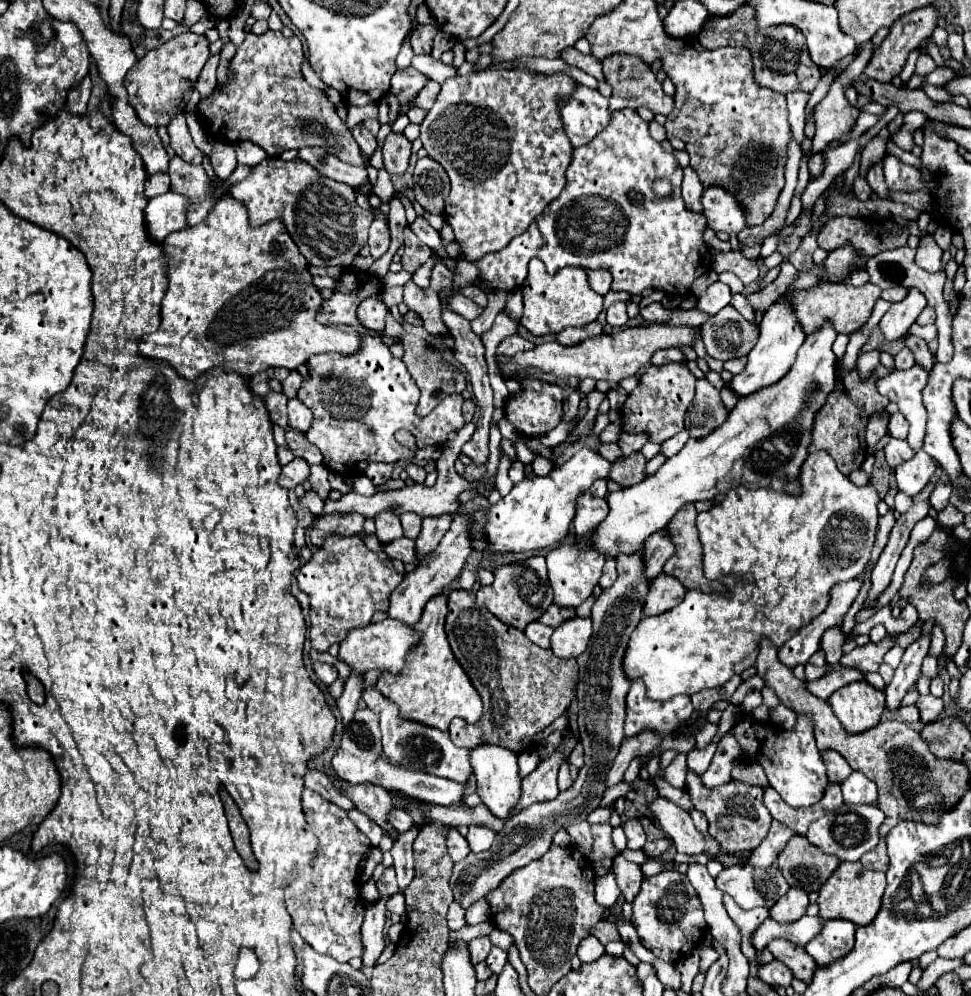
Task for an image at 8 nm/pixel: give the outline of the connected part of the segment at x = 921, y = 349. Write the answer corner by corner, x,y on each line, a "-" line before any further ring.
908,334
908,336
906,336
906,346
914,352
914,358
916,358
916,362
918,362
920,366
924,366
926,370
932,368
932,364
934,364
934,356
930,354
930,350
928,350
928,342
926,342
926,340

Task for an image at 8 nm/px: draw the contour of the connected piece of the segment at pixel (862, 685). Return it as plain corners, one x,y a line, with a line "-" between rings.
852,682
828,698
836,718
846,732
860,734
874,728
884,712
884,692
868,682

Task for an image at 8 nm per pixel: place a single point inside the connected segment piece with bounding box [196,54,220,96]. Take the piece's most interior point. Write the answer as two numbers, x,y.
207,81

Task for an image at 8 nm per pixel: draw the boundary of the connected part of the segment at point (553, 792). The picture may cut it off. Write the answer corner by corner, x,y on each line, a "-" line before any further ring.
572,736
568,742
562,742
558,746
558,750
542,760
538,764
538,768
528,774
522,782
522,794
520,794
520,802
516,804
516,810
512,810
512,814
508,814
508,818
512,818
514,814
518,814
520,810
524,810
526,806
534,804
534,802
544,802
544,800
552,800
558,796
558,786
556,786
556,774
558,774
558,768
560,768
560,762
562,762
562,756
570,754
572,748
576,746
576,738

